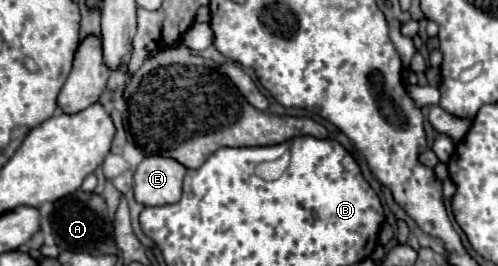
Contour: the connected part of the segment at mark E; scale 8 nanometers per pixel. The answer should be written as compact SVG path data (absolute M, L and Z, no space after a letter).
M147 156L133 174L135 200L143 206L175 204L181 198L181 182L187 168L173 158Z

